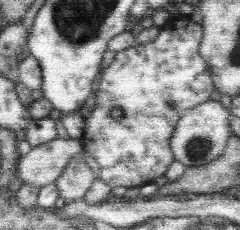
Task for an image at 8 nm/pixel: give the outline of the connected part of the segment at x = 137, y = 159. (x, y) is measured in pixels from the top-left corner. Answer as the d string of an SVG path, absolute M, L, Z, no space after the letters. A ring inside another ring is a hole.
M192 20L186 24L186 28L162 29L154 41L115 53L115 59L106 66L106 70L99 77L99 90L92 101L94 108L90 116L84 118L81 145L84 151L93 154L100 166L100 174L97 178L111 188L126 186L138 189L146 183L153 182L154 178L162 176L168 164L174 162L169 140L176 123L186 111L215 97L212 75L206 61L199 53L202 39L201 24ZM116 106L122 108L126 118L114 120L110 116L112 108Z

